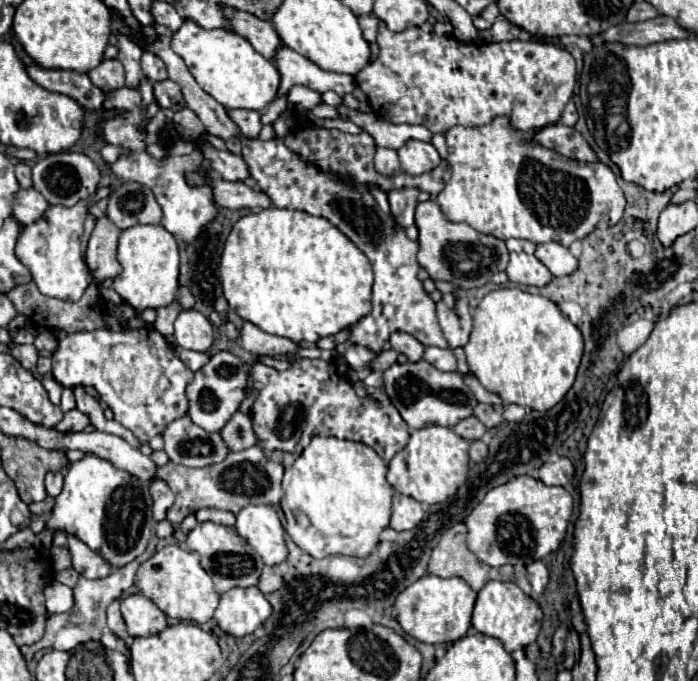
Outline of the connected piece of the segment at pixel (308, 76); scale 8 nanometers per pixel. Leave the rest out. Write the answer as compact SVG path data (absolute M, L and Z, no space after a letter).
M285 45L279 49L279 53L275 57L275 65L281 75L281 87L279 87L279 95L277 95L275 103L269 103L261 111L261 121L265 125L269 125L277 119L277 115L273 115L273 111L275 113L285 111L287 91L293 85L305 85L319 93L335 91L339 97L345 97L347 93L351 93L355 89L355 77L323 71L317 65L313 65L313 61L309 61L307 57L301 57L299 53L295 53L293 49L285 47Z

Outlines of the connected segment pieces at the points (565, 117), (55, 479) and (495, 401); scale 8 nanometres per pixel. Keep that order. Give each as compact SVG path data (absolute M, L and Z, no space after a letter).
M569 101L569 103L567 103L567 107L565 107L565 111L563 111L563 115L561 115L561 123L563 123L563 125L567 125L567 127L573 127L573 125L577 123L577 119L579 119L579 115L577 115L575 103L573 103L573 101Z
M49 471L45 475L45 489L47 489L47 495L57 497L63 489L63 473L61 471Z
M465 377L465 383L471 387L471 391L475 393L477 401L481 401L481 403L491 403L491 405L501 405L501 403L503 403L499 395L489 393L489 391L487 391L475 377Z

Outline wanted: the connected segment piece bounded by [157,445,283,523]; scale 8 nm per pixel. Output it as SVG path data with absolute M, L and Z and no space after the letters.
M259 445L231 453L225 461L221 461L217 465L207 465L207 467L199 467L199 469L167 463L157 469L157 475L175 493L175 509L167 511L167 519L175 521L175 523L183 521L187 515L191 515L203 507L217 507L217 509L225 509L225 511L231 511L237 515L245 505L251 505L251 503L275 505L283 497L283 489L281 489L283 465L269 461Z

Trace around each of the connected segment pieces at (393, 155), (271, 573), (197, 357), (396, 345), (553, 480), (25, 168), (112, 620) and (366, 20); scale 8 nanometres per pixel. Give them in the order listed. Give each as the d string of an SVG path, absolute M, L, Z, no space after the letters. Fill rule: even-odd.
M377 147L377 151L375 151L375 169L385 177L401 175L403 169L401 169L397 151L395 149L387 149L387 147Z
M265 567L263 575L261 575L259 583L257 583L257 587L265 595L269 595L269 593L281 589L281 585L283 585L283 579L281 579L281 573L279 573L279 567Z
M169 337L169 343L173 347L173 351L177 353L177 357L191 369L191 371L197 371L201 369L207 361L209 361L209 355L207 353L197 353L197 351L189 351L189 349L181 349L179 345L173 343L173 337Z
M399 331L399 333L393 333L389 341L391 341L393 349L395 349L397 353L403 353L411 363L417 363L417 361L423 359L425 347L423 347L413 335Z
M559 457L553 463L545 463L539 471L537 477L545 483L545 485L567 485L573 477L573 463L567 457Z
M27 163L15 165L15 175L17 175L17 179L19 179L19 183L21 183L23 189L31 189L31 187L33 187L33 181L31 181L31 167L29 167Z
M113 601L113 603L107 607L107 625L109 625L109 629L111 629L117 637L121 637L121 639L127 637L125 621L123 621L121 611L119 611L119 601Z
M369 13L369 15L361 15L361 17L359 17L359 25L361 25L361 29L363 29L363 37L365 37L369 43L375 41L379 23L381 23L379 17L373 15L373 13Z

